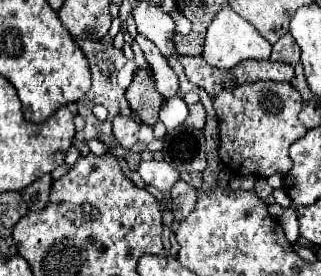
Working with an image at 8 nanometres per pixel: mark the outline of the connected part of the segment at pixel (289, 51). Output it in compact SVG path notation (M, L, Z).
M286 33L282 39L278 39L274 43L270 59L272 61L284 61L288 65L296 65L300 61L300 47L296 47L296 41L292 39L290 33Z

